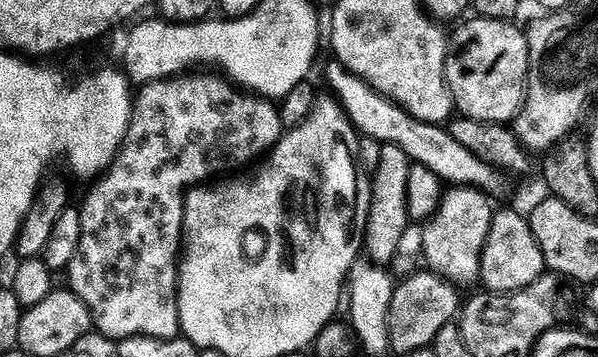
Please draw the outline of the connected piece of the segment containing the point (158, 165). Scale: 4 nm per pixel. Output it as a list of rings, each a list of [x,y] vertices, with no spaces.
[[[187,72],[172,78],[161,78],[158,81],[145,83],[137,91],[134,108],[130,112],[130,123],[126,135],[113,162],[93,183],[78,210],[80,216],[80,236],[94,236],[94,266],[122,266],[122,316],[124,316],[124,338],[176,338],[179,337],[178,325],[178,264],[182,249],[182,208],[187,190],[205,183],[213,174],[222,169],[230,170],[233,166],[242,166],[249,158],[261,159],[274,145],[281,140],[284,127],[279,107],[269,98],[247,92],[234,85],[225,77],[214,72]]]

